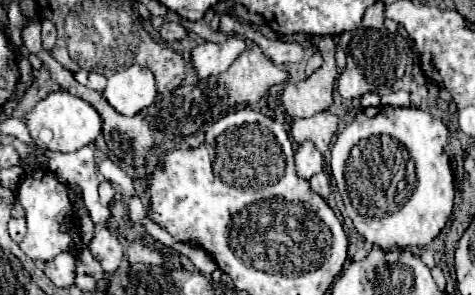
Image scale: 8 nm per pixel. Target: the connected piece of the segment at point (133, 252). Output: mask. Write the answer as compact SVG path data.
M134 243L134 245L130 245L128 251L126 251L126 259L130 261L131 265L136 263L163 265L166 262L165 257L158 253L158 251L150 249L146 243Z

